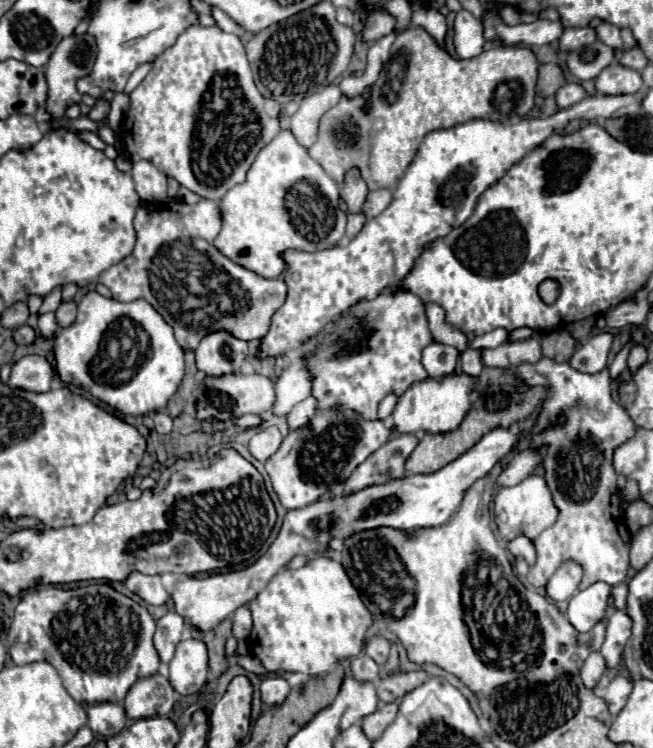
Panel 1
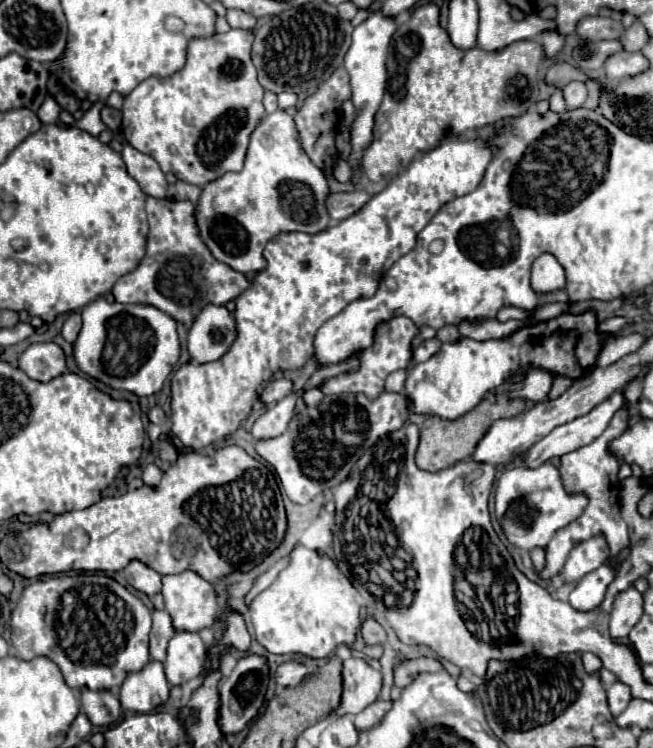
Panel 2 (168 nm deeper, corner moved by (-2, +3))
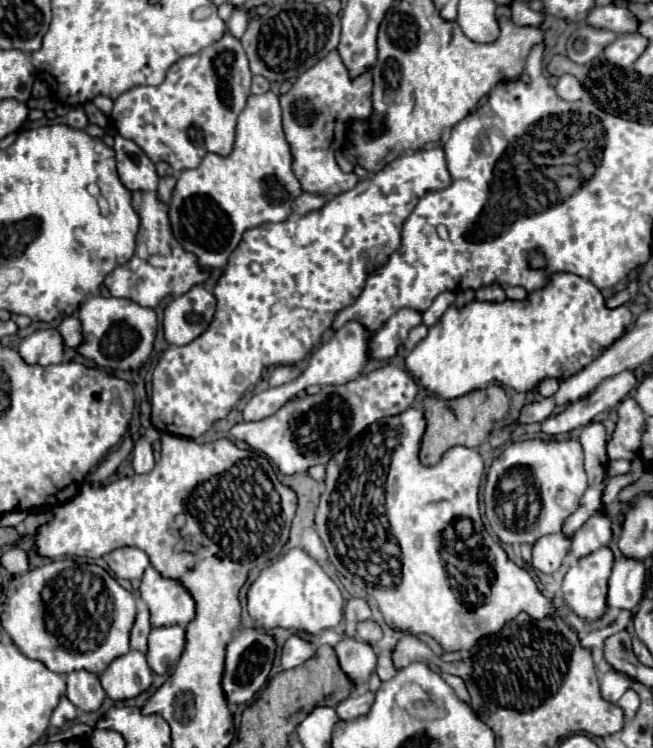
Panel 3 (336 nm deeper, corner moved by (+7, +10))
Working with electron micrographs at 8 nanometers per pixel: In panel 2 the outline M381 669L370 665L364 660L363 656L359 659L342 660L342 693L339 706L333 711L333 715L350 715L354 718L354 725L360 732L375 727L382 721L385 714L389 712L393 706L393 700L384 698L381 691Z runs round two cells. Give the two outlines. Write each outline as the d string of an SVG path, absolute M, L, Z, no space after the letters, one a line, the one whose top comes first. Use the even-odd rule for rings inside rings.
M363 656L342 660L342 693L333 715L355 716L382 697L381 669L370 665Z
M383 697L378 698L372 705L363 709L361 713L353 716L354 725L358 731L365 732L365 730L375 727L375 725L382 721L385 714L387 714L393 706L393 700L385 699L386 701L383 701Z

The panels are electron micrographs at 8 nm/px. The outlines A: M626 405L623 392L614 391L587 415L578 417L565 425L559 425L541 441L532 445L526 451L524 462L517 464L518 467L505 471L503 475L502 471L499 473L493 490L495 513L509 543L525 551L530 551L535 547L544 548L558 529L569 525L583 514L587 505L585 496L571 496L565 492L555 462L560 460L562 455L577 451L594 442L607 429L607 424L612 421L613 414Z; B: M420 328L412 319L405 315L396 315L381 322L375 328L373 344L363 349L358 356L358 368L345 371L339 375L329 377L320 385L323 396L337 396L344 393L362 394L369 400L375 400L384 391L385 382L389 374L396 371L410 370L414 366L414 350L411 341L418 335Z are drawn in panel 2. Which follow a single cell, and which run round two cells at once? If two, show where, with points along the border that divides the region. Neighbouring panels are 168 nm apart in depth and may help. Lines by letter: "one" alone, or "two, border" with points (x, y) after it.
A: two, border (554, 462), (548, 461), (534, 468), (520, 464)
B: one

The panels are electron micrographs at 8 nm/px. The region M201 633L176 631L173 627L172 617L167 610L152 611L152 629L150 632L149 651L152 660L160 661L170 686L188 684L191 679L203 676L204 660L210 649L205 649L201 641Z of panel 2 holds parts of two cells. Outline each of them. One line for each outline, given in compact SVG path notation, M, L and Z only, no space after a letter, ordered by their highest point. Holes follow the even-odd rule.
M167 610L152 611L152 629L150 632L149 651L152 660L165 662L167 646L176 631L173 627L172 617Z
M180 631L171 638L167 646L167 655L165 662L162 663L165 675L170 686L178 686L188 684L191 679L203 676L204 660L206 654L210 653L210 649L205 649L203 641L201 641L201 633Z

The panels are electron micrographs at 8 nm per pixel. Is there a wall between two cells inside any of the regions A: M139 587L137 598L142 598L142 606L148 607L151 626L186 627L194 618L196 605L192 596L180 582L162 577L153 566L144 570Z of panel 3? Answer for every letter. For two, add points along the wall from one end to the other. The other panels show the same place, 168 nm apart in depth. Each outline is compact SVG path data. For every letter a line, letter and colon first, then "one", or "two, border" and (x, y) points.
A: one

